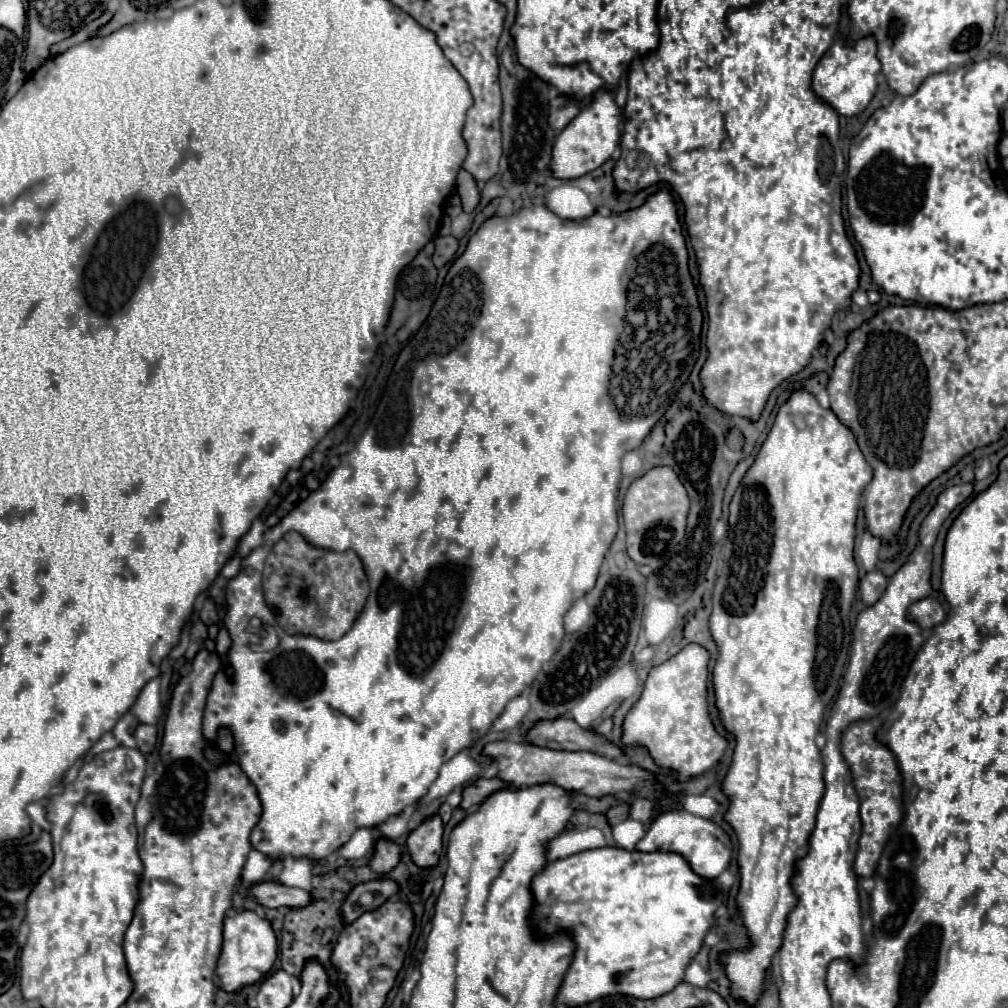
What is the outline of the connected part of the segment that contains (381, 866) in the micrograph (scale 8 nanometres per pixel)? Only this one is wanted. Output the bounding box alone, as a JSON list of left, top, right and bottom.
[370,838,402,874]

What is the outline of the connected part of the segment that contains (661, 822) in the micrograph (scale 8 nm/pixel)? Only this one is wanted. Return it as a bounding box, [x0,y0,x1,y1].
[636,810,732,880]

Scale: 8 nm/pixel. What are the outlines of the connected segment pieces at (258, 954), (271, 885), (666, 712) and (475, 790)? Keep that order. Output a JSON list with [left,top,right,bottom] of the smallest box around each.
[[216,912,276,992],[250,882,312,908],[622,644,726,782],[460,778,510,812]]

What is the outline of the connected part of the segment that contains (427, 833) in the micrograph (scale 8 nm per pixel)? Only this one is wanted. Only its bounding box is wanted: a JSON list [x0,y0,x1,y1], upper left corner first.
[408,816,444,868]

